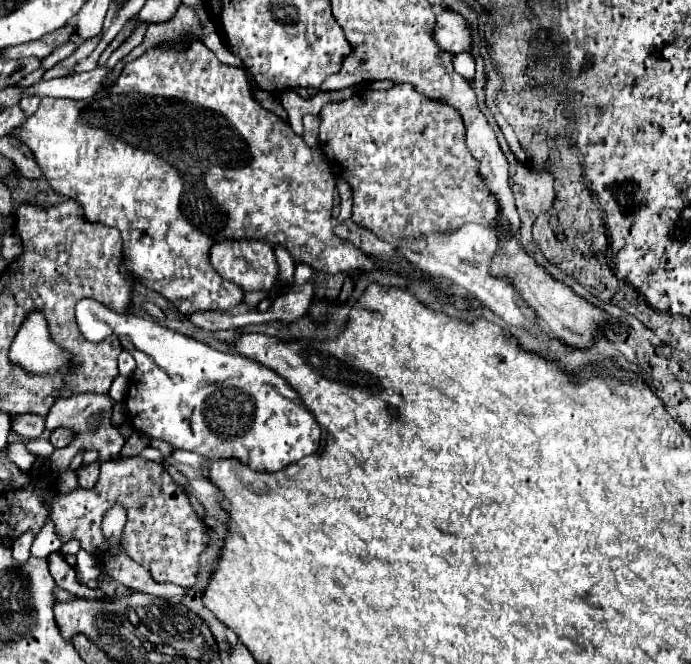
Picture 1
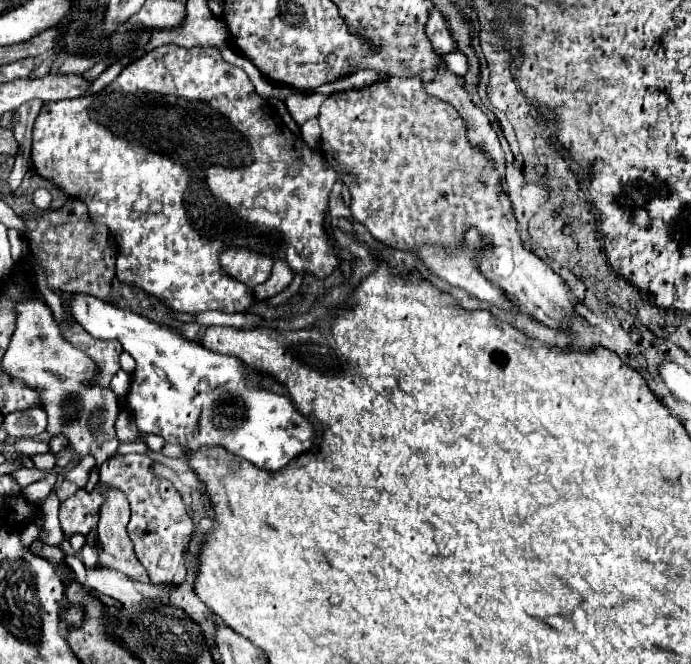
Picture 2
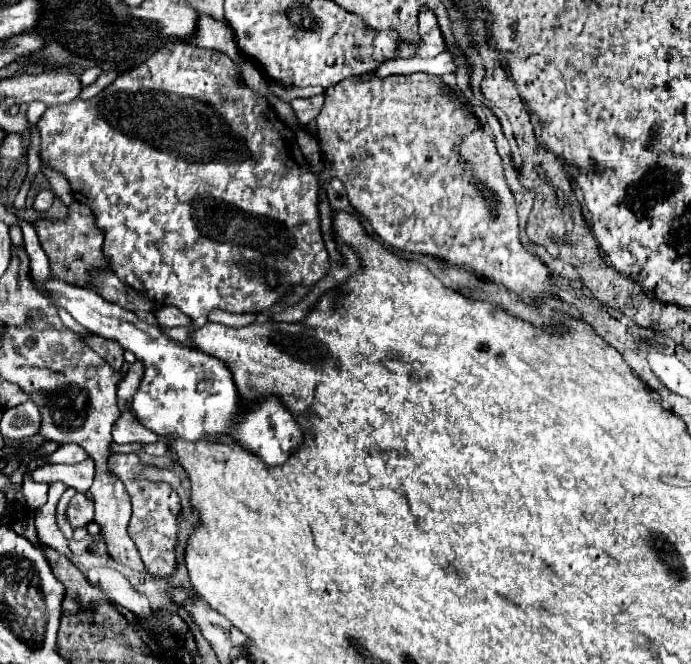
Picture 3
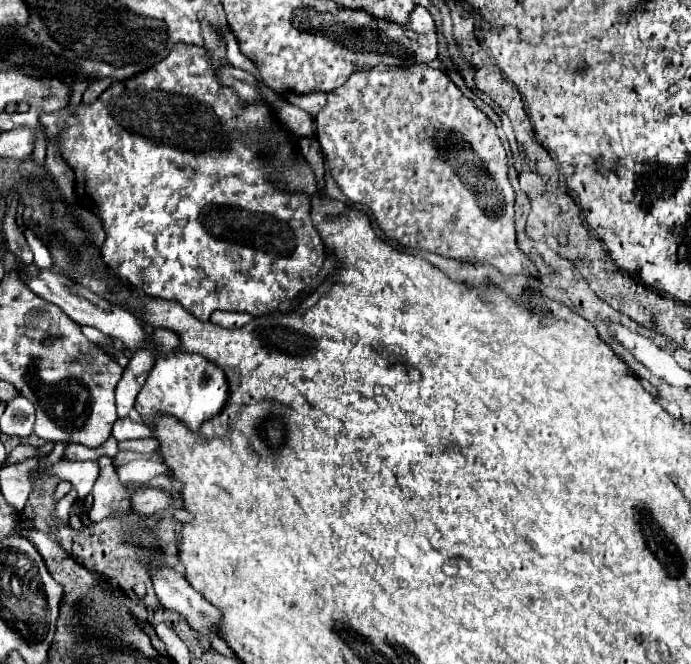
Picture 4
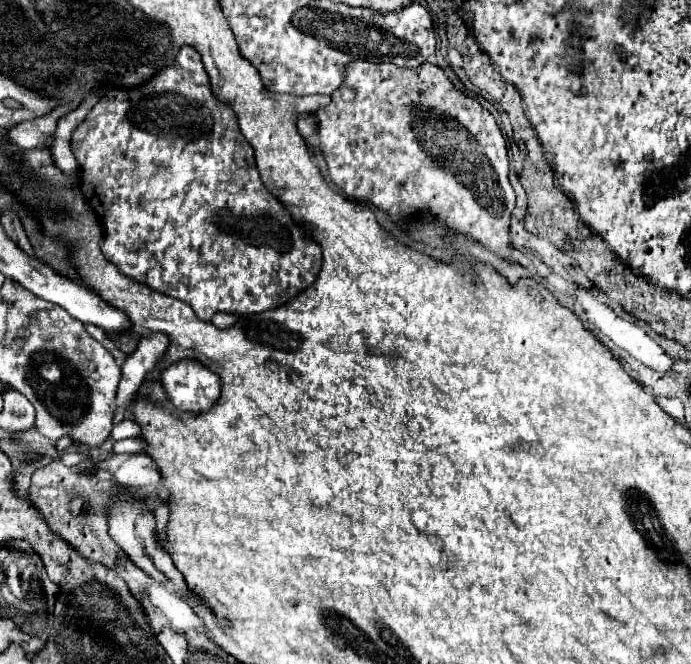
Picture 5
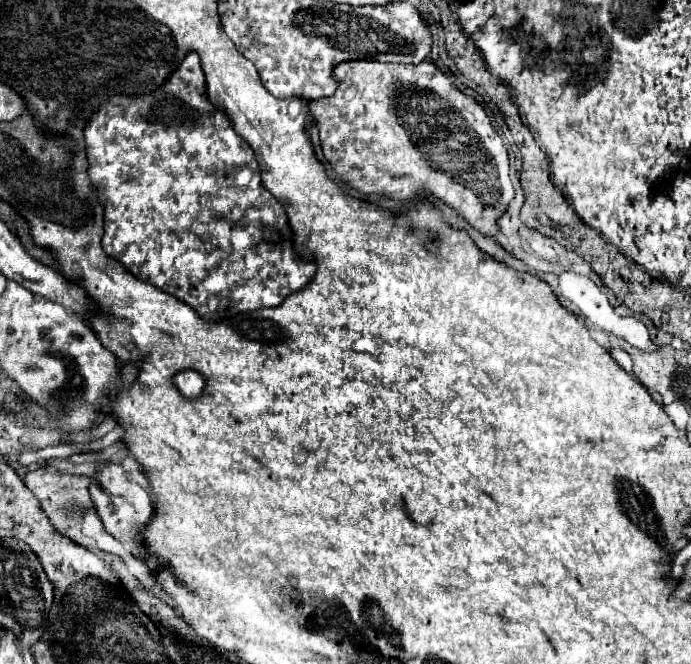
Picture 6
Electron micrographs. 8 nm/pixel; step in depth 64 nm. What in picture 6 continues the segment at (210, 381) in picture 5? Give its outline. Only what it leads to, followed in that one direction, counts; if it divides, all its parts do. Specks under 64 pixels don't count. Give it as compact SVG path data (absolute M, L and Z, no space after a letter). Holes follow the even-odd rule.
M186 368L186 370L180 370L178 374L174 374L172 384L176 386L176 390L180 392L182 398L196 400L196 398L200 398L204 394L206 378L200 372L196 372L192 368Z

